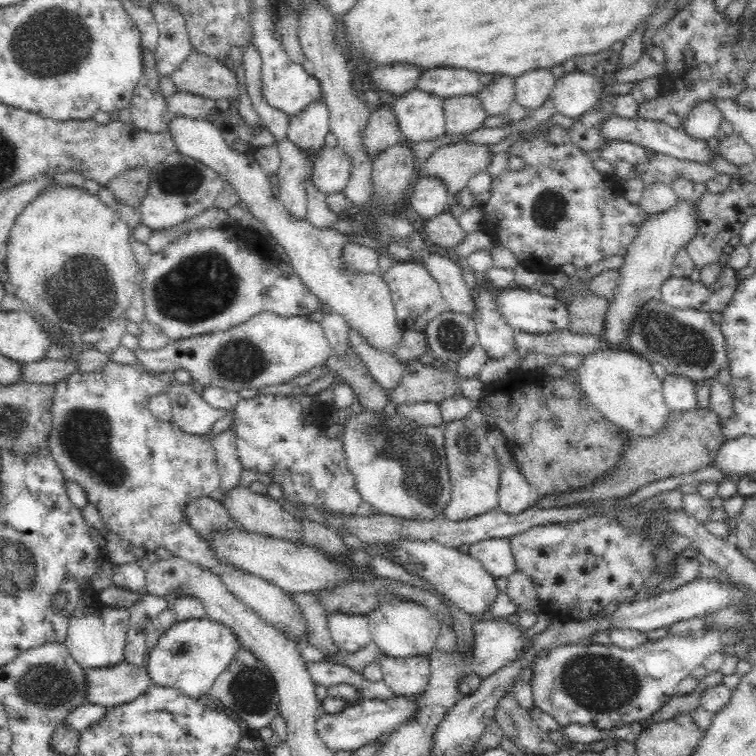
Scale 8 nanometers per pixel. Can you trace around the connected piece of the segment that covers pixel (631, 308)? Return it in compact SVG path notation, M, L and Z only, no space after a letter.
M678 200L674 208L658 214L650 214L638 230L636 238L630 243L624 262L619 268L620 277L614 289L612 300L604 315L604 330L601 339L609 348L627 348L625 346L628 330L638 316L638 310L650 300L660 299L662 284L672 277L671 264L676 253L692 240L697 229L695 201Z

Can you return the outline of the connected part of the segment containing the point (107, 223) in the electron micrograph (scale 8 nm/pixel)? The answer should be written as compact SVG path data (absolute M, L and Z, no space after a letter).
M60 185L44 189L44 193L38 194L36 198L32 199L32 202L29 202L24 207L24 210L16 217L14 226L6 242L4 264L9 273L10 292L18 296L23 302L26 302L32 309L38 310L44 316L45 320L58 325L62 331L73 337L77 338L81 333L94 330L95 328L101 329L107 327L110 322L114 322L114 319L122 318L127 307L130 306L130 299L134 298L135 279L138 278L139 268L129 238L130 230L127 223L115 213L114 209L100 202L97 195L91 194L82 187L74 186L64 187Z

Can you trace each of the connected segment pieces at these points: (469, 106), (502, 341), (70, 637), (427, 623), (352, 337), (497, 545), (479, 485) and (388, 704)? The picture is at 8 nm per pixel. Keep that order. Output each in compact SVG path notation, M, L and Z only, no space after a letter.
M476 94L443 99L447 135L467 135L483 127L487 114Z
M487 289L472 290L472 305L479 344L486 350L490 362L506 358L515 344L513 328L497 311L495 296Z
M95 599L90 605L76 607L68 620L64 643L72 658L84 669L117 665L124 660L130 618L129 607L111 607Z
M384 600L378 609L368 614L371 641L378 646L381 654L394 658L427 655L434 647L442 624L425 606L411 600Z
M349 326L348 344L358 353L360 361L366 363L368 373L383 389L392 390L394 386L398 386L398 382L402 380L403 363L396 357L372 348L365 338Z
M490 538L470 545L469 556L478 560L494 578L510 576L516 569L508 538Z
M469 418L447 422L442 427L445 451L452 482L451 502L444 517L452 522L472 519L499 506L498 492L502 465L487 439L487 427L474 424Z
M396 696L386 700L362 699L348 704L340 712L329 714L320 712L316 719L315 729L326 748L332 752L340 750L358 750L378 739L385 739L397 726L409 721L417 713L415 697Z

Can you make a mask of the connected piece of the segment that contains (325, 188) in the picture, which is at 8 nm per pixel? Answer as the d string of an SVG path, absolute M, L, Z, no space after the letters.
M338 145L325 147L314 160L310 176L316 188L325 195L342 192L350 180L350 157Z

